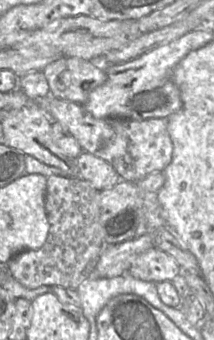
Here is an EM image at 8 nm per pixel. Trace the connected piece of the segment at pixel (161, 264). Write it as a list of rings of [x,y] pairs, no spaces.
[[[157,247],[138,255],[129,269],[133,277],[154,283],[172,281],[179,273],[181,269],[176,260]]]

